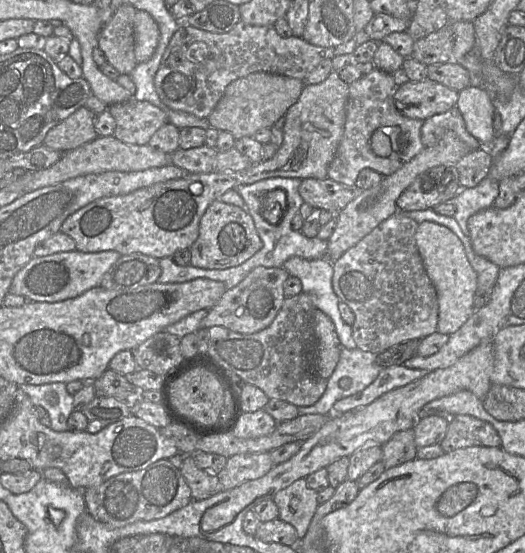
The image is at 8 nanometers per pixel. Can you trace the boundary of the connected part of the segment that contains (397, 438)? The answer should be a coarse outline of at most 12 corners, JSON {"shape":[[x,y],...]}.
{"shape":[[413,429],[382,445],[385,469],[417,458]]}

